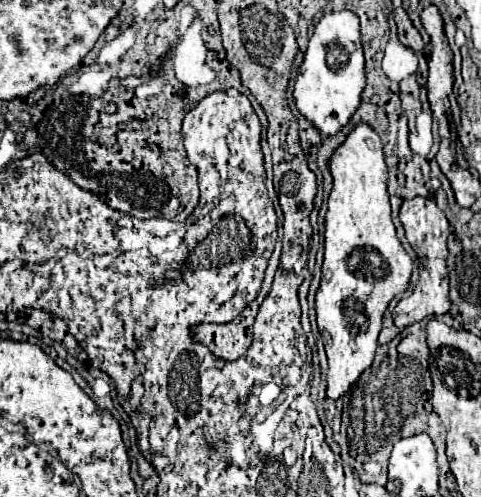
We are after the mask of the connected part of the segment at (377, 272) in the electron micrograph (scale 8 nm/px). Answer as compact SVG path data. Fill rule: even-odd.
M365 122L355 124L355 128L347 134L345 142L331 154L329 170L333 176L333 190L329 196L329 210L325 218L325 260L321 268L321 284L315 294L315 312L329 362L327 396L331 400L337 400L351 388L353 382L359 380L363 370L371 366L377 350L377 336L381 330L383 314L389 302L407 290L413 262L407 250L401 246L395 234L395 226L391 222L391 208L387 196L387 166L383 160L383 144L379 134Z

